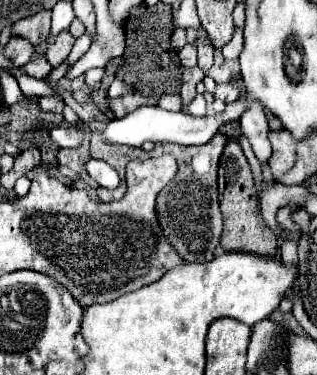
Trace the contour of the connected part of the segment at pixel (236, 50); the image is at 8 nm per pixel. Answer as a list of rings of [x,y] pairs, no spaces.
[[[235,29],[233,39],[221,51],[223,51],[223,57],[225,59],[239,59],[239,55],[243,51],[243,31],[241,29]]]

